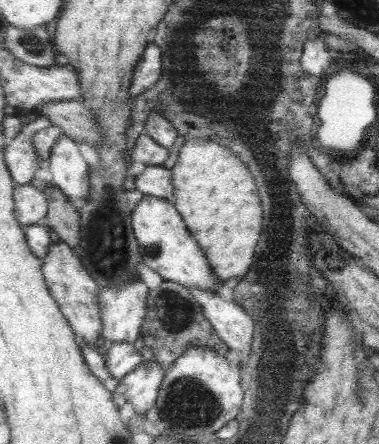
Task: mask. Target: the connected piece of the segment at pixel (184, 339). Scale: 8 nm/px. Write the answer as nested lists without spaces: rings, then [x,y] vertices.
[[[163,280],[159,286],[148,290],[147,310],[139,328],[143,345],[151,350],[152,359],[165,373],[183,351],[189,347],[207,347],[219,356],[227,354],[228,348],[221,344],[210,325],[200,312],[199,305],[193,301],[189,291],[181,285]]]

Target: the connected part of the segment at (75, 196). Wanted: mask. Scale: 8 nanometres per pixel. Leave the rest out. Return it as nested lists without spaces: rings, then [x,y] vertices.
[[[59,135],[50,148],[49,156],[50,184],[58,188],[78,210],[88,191],[88,167],[81,159],[75,141]]]

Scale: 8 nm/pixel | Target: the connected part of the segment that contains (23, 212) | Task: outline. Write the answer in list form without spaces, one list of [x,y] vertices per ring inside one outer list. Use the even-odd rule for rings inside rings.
[[[29,184],[12,188],[16,221],[23,227],[39,223],[46,215],[46,196],[43,191]]]

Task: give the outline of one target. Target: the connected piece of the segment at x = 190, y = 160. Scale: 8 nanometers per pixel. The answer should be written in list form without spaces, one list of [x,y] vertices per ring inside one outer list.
[[[191,138],[178,149],[177,160],[170,169],[171,201],[193,240],[202,249],[211,274],[219,284],[227,280],[239,281],[247,272],[259,240],[262,221],[262,208],[250,172],[233,152],[223,153],[223,148],[224,146],[218,142],[215,144],[215,142]]]

